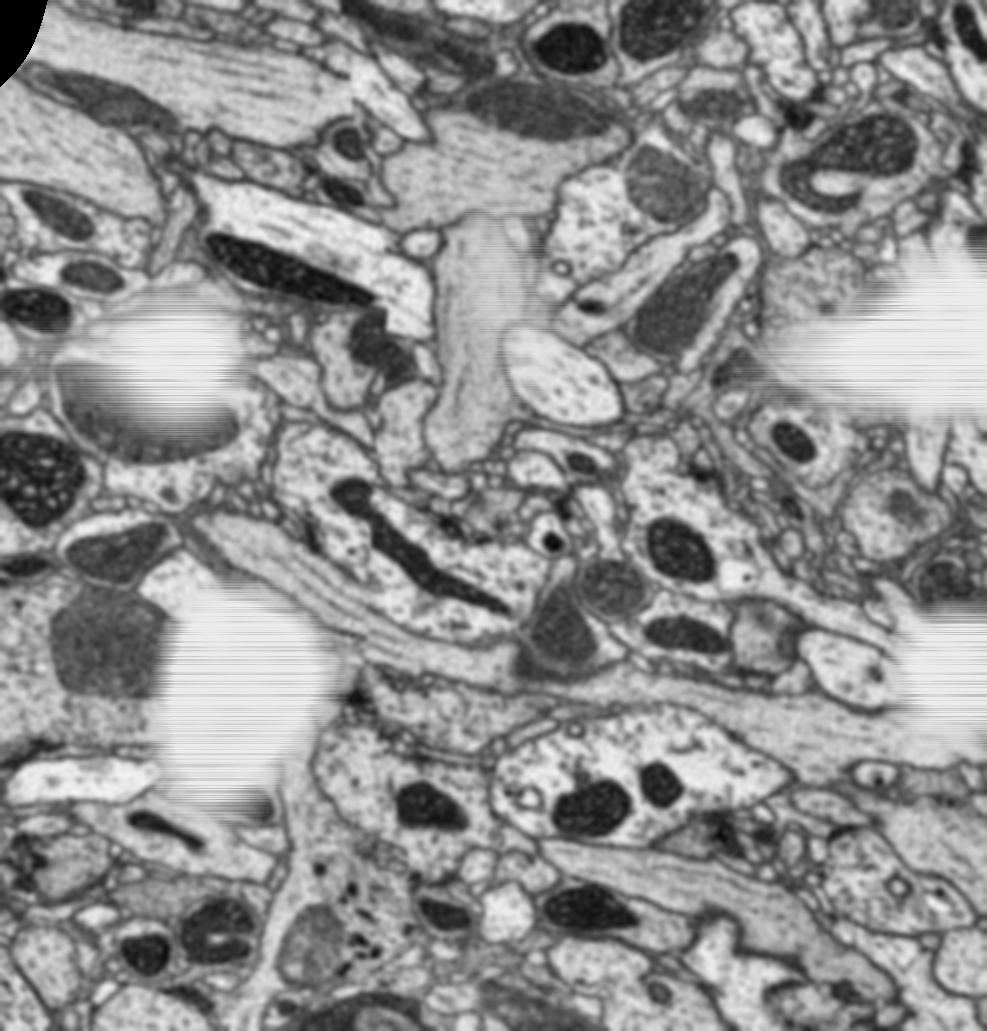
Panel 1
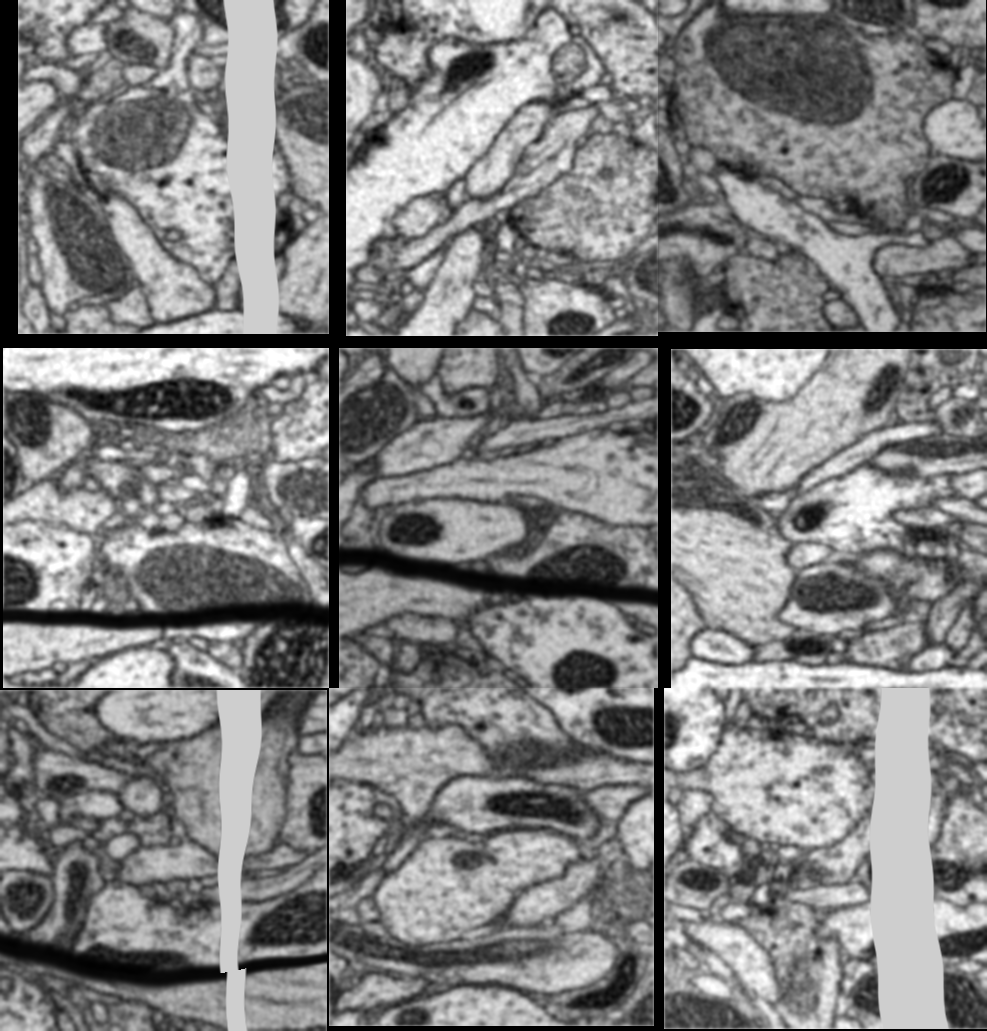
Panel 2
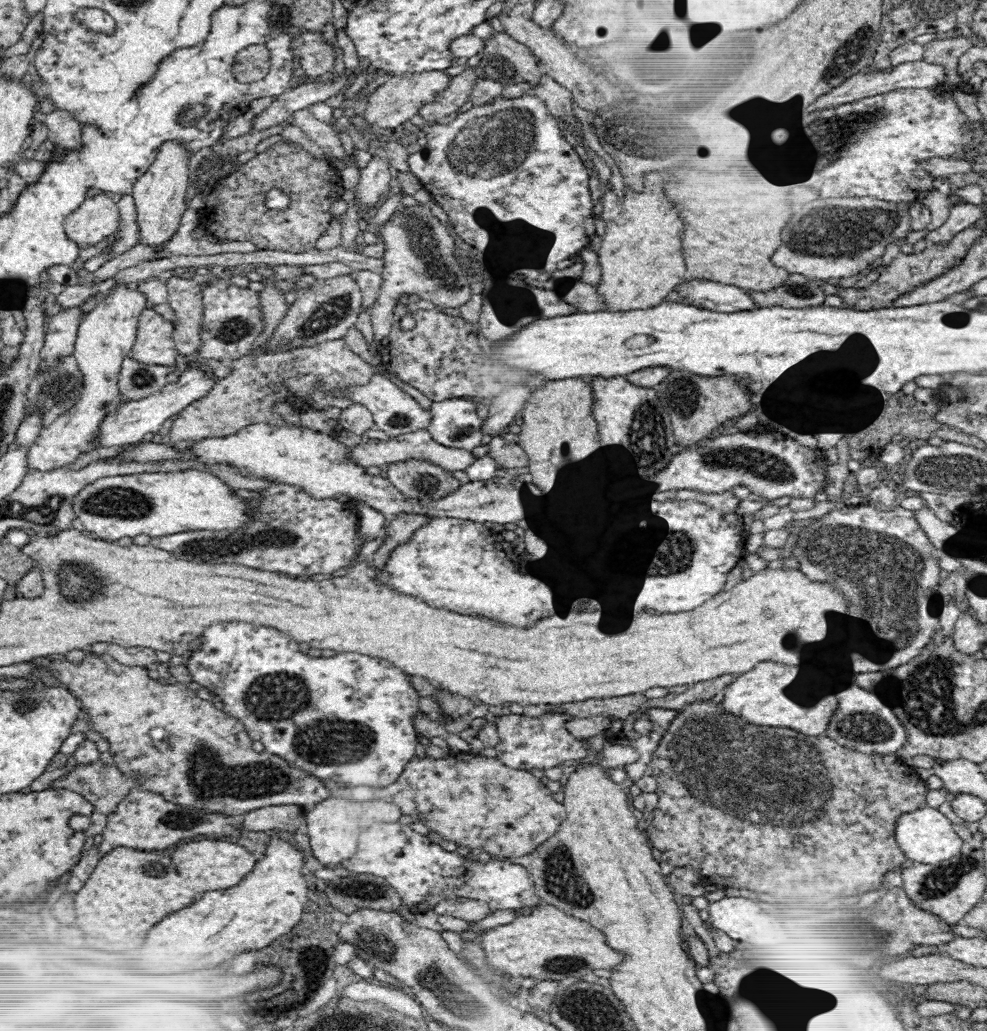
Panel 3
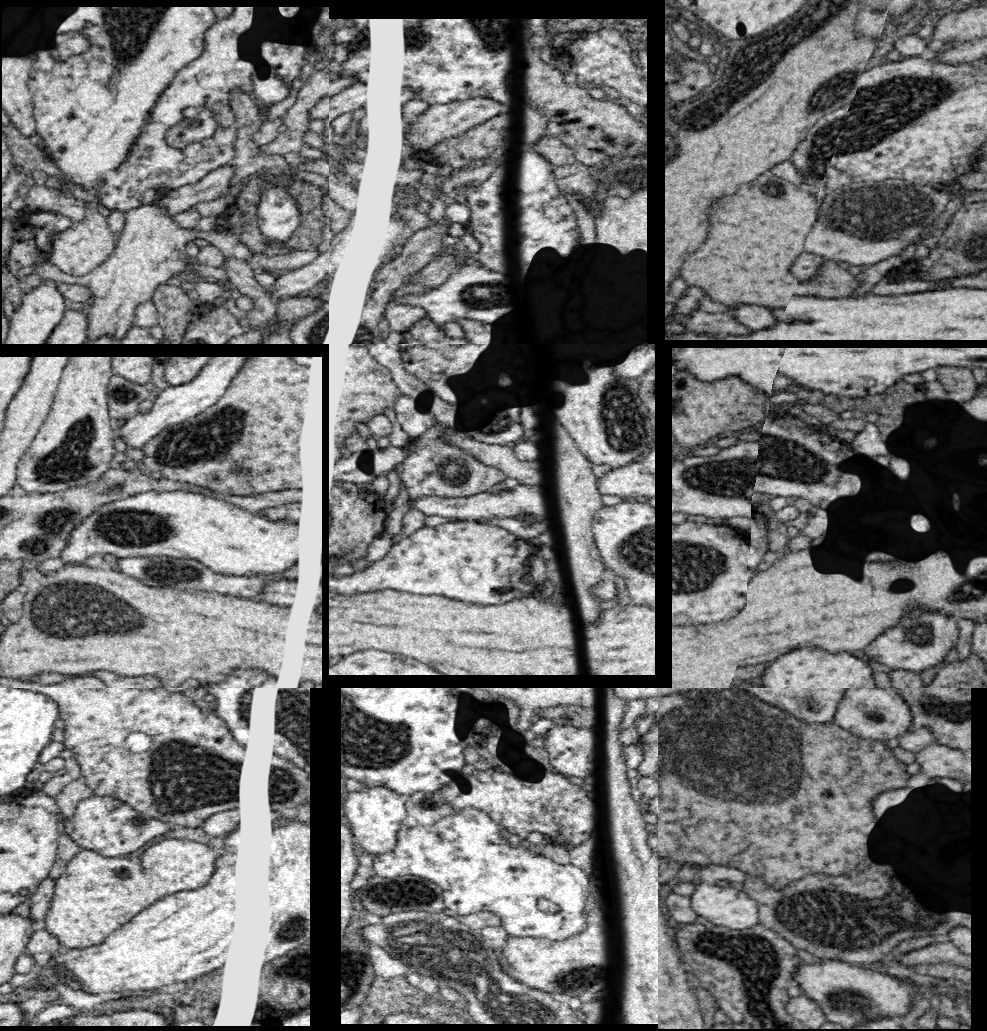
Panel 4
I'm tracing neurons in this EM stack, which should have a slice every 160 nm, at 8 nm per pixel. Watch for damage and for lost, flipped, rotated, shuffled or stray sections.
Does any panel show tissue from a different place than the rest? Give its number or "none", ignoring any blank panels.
none

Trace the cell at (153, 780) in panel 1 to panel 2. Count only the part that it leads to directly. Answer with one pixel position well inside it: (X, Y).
(846, 262)

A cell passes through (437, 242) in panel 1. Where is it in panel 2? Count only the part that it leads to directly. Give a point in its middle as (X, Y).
(709, 645)

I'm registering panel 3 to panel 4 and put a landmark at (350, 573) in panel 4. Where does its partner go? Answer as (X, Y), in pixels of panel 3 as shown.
(333, 572)

